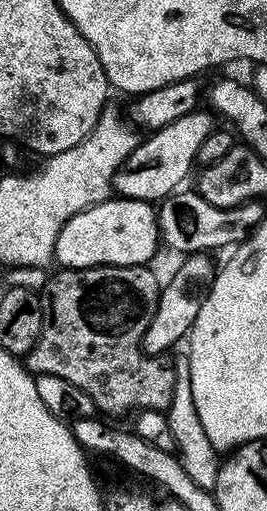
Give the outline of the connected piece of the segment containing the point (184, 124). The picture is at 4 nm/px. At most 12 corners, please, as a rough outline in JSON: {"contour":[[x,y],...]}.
{"contour":[[197,110],[141,139],[116,172],[126,200],[183,185],[214,130]]}

